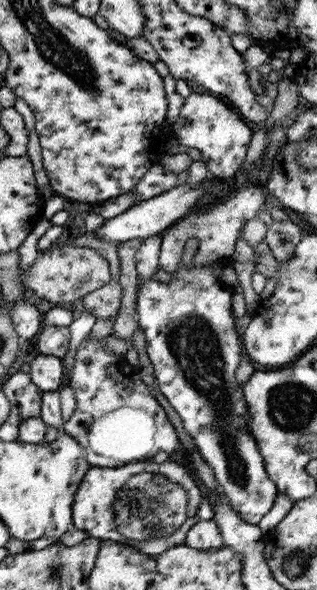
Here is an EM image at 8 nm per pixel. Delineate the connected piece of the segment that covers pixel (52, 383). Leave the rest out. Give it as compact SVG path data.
M39 354L30 366L28 375L42 393L59 391L61 377L65 375L59 357Z

